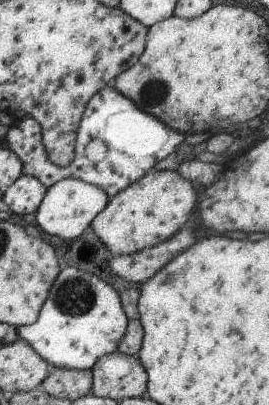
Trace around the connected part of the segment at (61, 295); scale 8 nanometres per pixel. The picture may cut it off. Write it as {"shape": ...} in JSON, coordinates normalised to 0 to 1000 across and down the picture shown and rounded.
{"shape":[[[242,654],[238,662],[219,667],[212,684],[190,701],[190,714],[182,716],[182,723],[175,726],[175,733],[167,736],[167,743],[138,775],[138,788],[130,788],[119,800],[100,800],[59,810],[59,822],[63,832],[93,840],[97,847],[123,859],[123,867],[138,872],[160,891],[175,894],[186,906],[234,909],[245,914],[335,914],[346,906],[349,894],[357,894],[372,881],[435,867],[442,844],[450,842],[457,822],[465,822],[465,798],[472,798],[472,793],[480,793],[480,788],[465,778],[461,763],[454,760],[442,719],[428,719],[428,709],[413,709],[390,689],[375,689],[375,684],[357,677],[305,669],[301,664],[286,664],[286,659],[249,659]]]}

